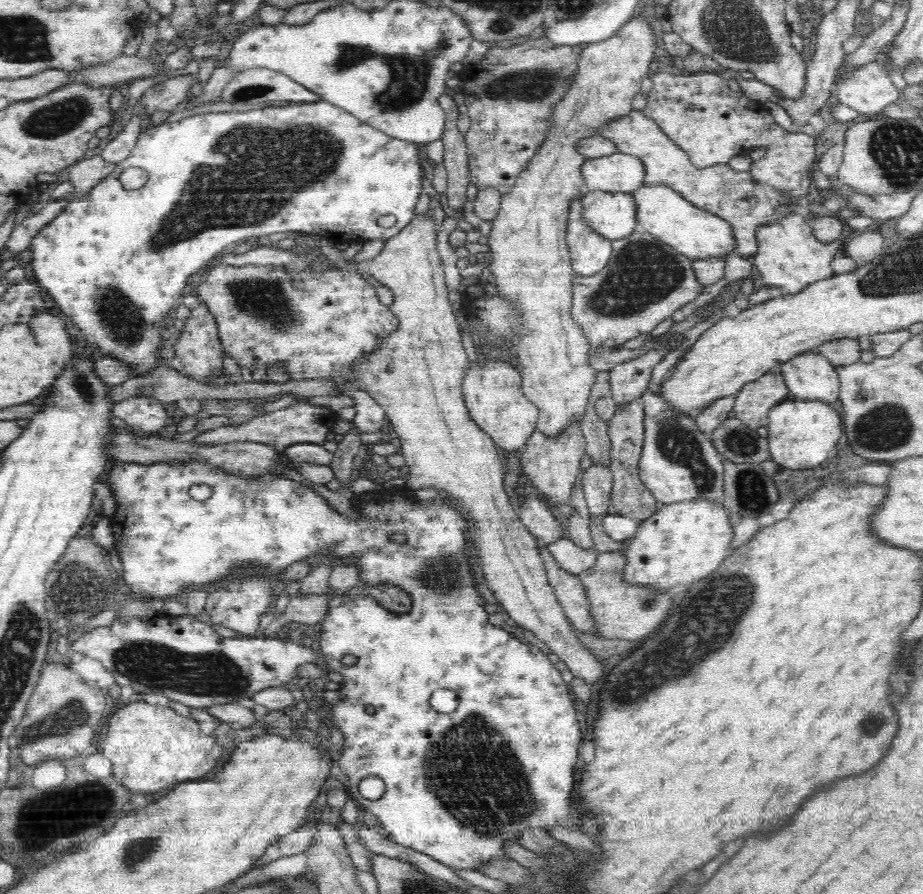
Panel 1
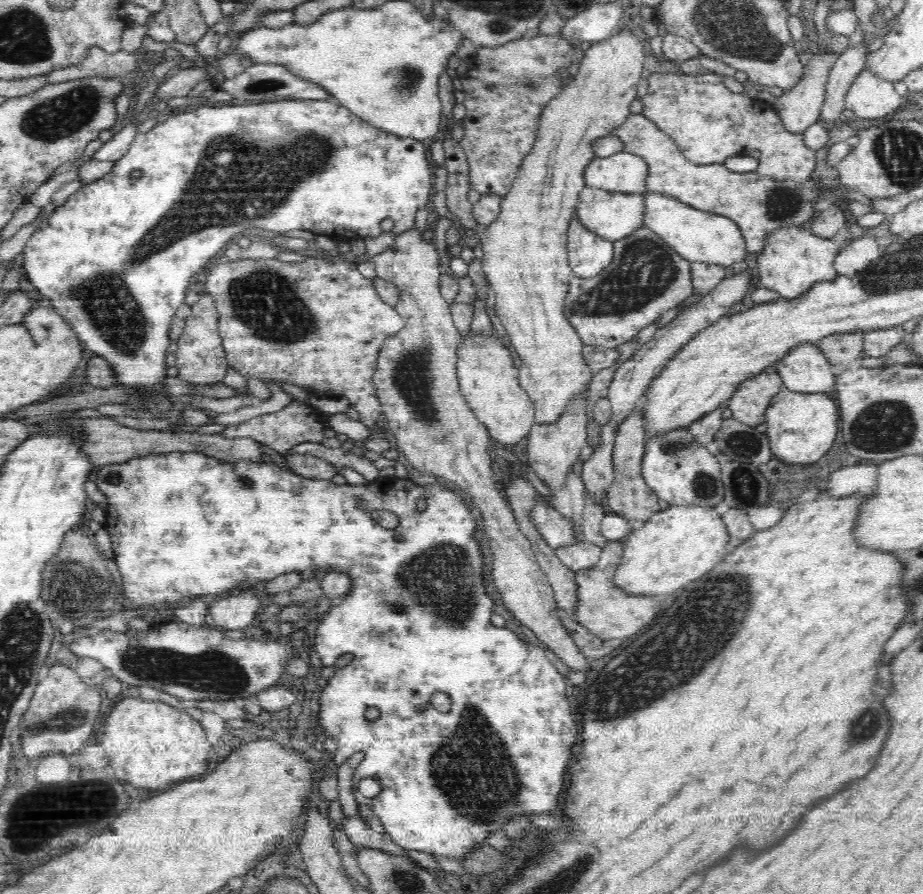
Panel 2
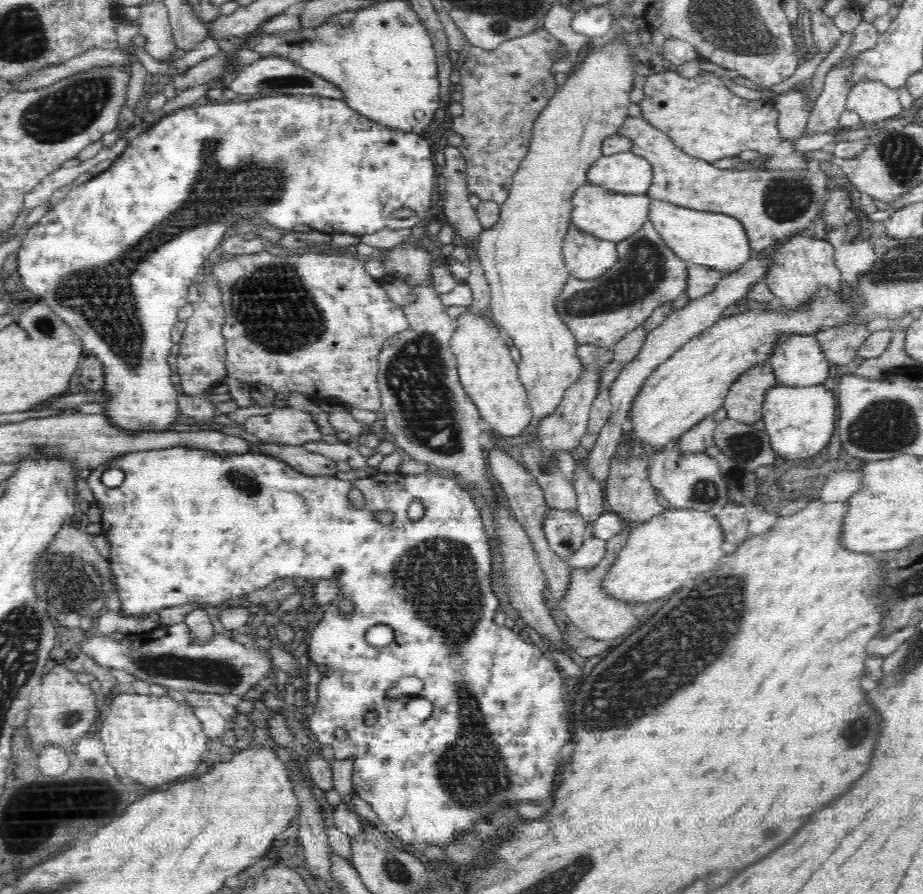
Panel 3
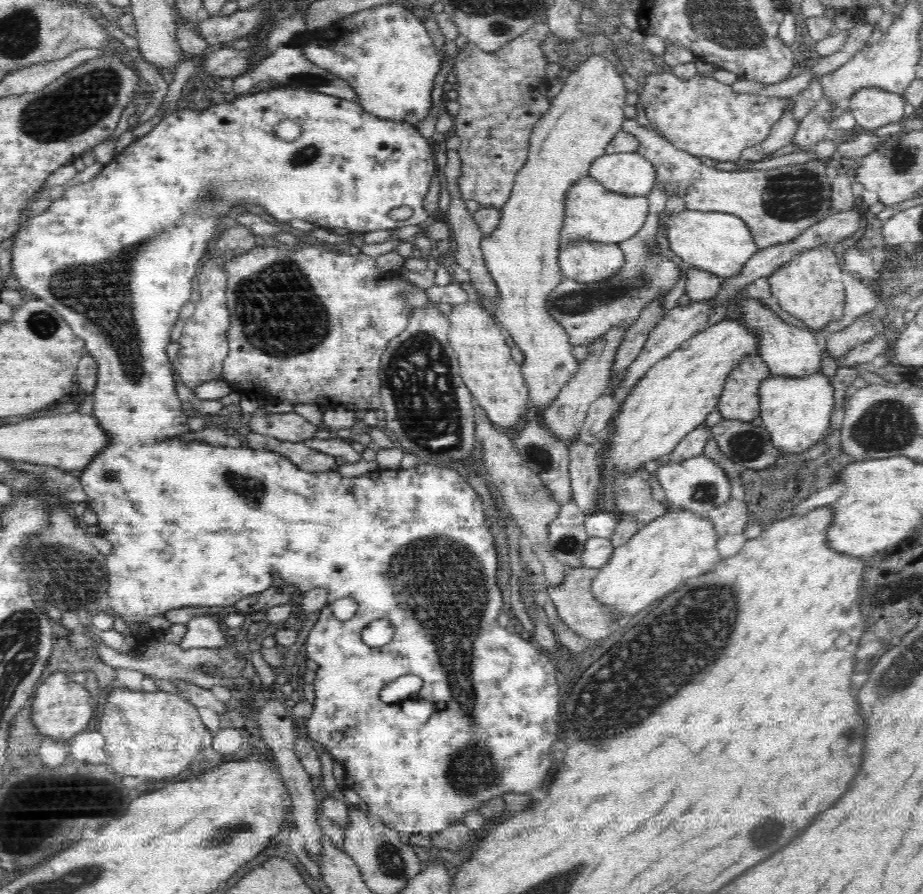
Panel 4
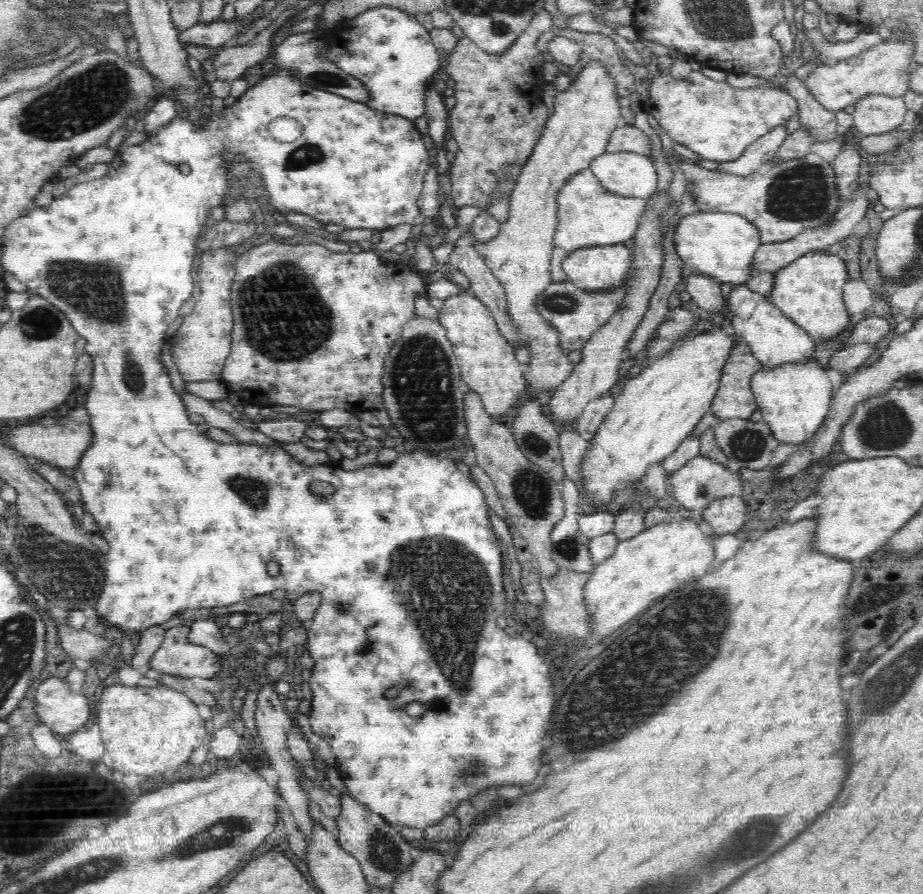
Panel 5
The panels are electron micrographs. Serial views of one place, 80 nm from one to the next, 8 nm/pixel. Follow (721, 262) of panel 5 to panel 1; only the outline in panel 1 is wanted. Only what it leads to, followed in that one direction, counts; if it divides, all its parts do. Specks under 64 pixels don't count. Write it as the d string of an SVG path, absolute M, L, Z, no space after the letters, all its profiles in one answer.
M646 186L631 193L634 195L636 220L639 229L649 232L665 244L684 254L689 260L720 258L725 260L731 252L736 253L736 239L727 219L698 208L680 193L666 186Z

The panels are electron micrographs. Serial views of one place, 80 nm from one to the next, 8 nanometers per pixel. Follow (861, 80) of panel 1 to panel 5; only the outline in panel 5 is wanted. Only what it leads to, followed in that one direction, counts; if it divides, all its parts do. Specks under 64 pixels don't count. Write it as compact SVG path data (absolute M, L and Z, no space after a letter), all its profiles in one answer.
M869 94L856 101L850 112L854 127L865 137L880 136L904 124L907 111L903 97Z

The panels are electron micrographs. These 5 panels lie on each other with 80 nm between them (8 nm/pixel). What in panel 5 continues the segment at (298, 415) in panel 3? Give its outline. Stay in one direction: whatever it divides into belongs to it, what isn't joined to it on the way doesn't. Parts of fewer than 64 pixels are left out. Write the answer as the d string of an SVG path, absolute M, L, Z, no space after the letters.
M291 416L280 419L257 419L257 431L284 444L297 443L306 434L308 424Z

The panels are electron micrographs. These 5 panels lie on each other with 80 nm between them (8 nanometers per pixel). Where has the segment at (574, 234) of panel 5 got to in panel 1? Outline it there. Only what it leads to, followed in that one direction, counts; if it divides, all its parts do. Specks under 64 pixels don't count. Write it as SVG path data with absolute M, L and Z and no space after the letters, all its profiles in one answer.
M590 191L582 197L582 216L592 230L608 241L627 237L639 229L634 195Z

